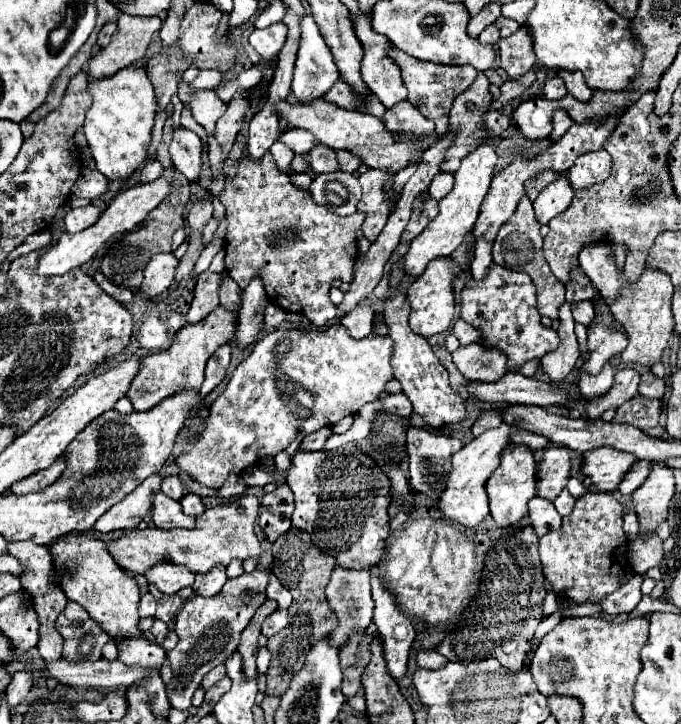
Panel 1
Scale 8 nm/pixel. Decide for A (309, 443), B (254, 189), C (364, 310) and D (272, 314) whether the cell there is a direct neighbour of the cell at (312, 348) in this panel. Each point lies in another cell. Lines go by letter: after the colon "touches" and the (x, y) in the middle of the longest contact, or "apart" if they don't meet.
A: touches (317, 430)
B: touches (324, 326)
C: touches (348, 331)
D: touches (274, 328)

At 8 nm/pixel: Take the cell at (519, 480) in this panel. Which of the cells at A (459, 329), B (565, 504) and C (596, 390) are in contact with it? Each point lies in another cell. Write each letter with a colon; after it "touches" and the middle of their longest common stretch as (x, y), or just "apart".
A: apart
B: apart
C: apart

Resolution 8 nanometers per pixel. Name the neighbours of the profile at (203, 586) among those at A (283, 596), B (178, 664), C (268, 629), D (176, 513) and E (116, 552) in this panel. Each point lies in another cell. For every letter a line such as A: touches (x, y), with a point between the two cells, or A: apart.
A: apart
B: touches (212, 595)
C: apart
D: apart
E: touches (211, 568)

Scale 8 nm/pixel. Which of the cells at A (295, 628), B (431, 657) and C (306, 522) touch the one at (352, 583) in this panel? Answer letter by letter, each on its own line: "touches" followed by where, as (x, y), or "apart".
A: touches (327, 602)
B: apart
C: touches (351, 569)

